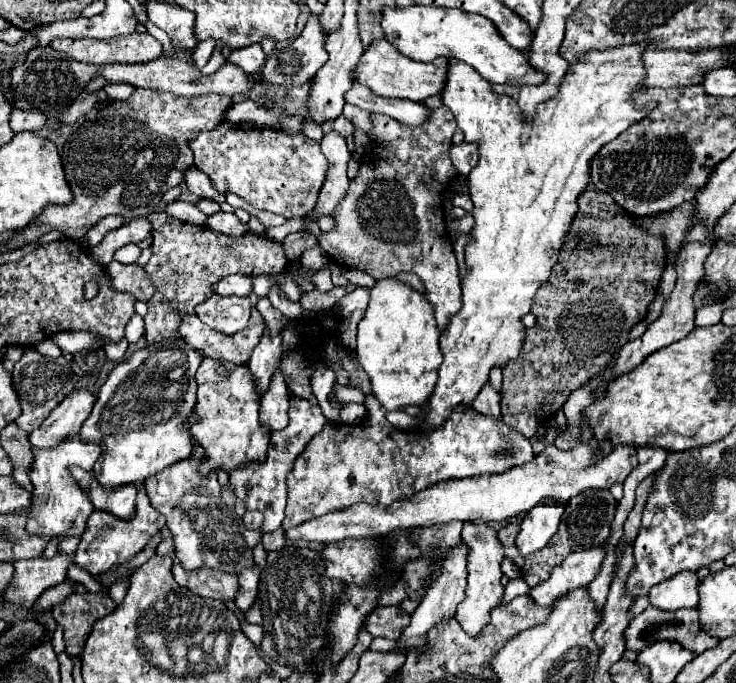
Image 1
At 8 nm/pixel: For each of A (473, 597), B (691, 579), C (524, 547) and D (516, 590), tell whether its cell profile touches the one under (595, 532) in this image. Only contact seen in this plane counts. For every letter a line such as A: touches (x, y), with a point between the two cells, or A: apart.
A: touches (501, 542)
B: apart
C: touches (540, 548)
D: touches (526, 582)

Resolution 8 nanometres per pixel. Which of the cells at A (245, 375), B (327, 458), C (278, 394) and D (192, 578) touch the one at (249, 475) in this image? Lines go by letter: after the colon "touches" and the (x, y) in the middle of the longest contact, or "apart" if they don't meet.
A: touches (255, 459)
B: touches (292, 470)
C: touches (287, 418)
D: apart

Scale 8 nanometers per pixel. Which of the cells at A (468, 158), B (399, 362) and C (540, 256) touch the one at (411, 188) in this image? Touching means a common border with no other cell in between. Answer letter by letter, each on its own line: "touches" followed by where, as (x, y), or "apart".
A: touches (452, 161)
B: touches (433, 312)
C: touches (459, 309)

